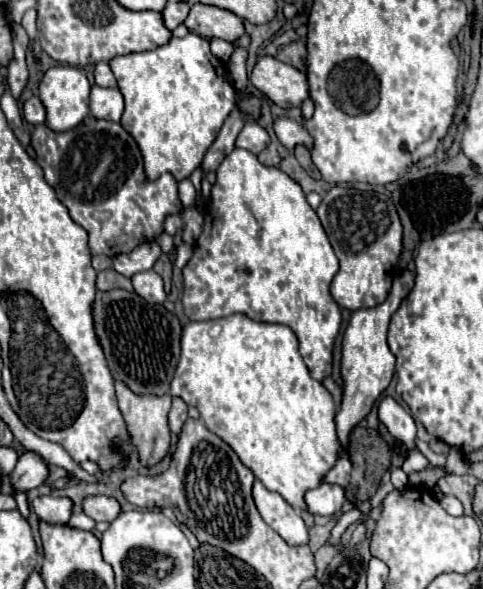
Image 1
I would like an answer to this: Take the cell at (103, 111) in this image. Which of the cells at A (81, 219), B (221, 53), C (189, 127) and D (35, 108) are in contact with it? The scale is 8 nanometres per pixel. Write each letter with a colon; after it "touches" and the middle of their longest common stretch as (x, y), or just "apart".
A: touches (103, 119)
B: apart
C: touches (123, 103)
D: apart

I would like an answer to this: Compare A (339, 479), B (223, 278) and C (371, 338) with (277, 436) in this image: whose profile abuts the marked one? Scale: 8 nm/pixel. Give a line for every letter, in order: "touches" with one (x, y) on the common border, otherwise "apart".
A: touches (331, 466)
B: touches (267, 322)
C: touches (335, 428)

